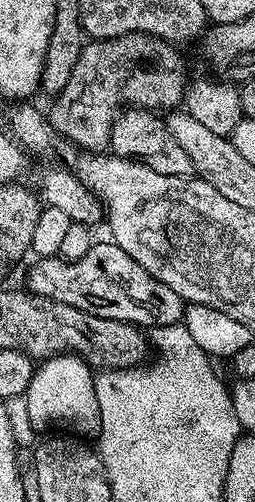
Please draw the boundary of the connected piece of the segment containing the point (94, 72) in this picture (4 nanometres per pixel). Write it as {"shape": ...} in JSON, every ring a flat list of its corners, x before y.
{"shape":[[144,33,90,40,81,50,66,86,52,98,53,110,48,110,47,120,58,136,78,150,104,154,110,148,109,136,119,116,117,105,162,111,184,100,185,80,177,51,174,44]]}

